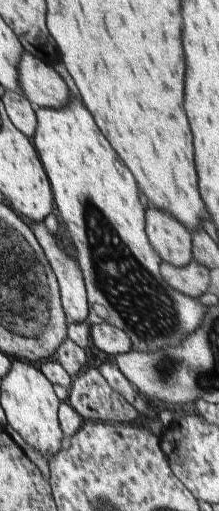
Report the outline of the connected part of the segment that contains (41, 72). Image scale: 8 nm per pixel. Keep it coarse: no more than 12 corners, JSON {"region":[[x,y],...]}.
{"region":[[25,52],[20,88],[39,108],[73,95],[52,64]]}

